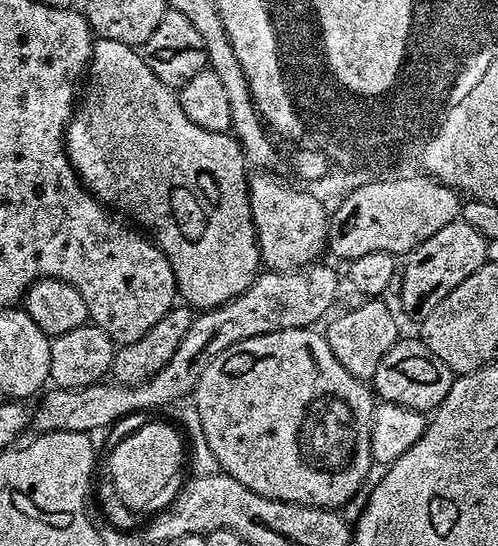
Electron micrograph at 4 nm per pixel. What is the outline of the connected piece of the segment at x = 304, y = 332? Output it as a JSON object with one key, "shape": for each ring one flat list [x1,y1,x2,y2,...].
{"shape":[[314,328,290,329,280,333,270,333,260,337,250,337,237,343,232,349,226,349,220,357,210,361,203,377,199,380,198,387,193,394,195,409,199,412,199,425,203,428,203,437,211,448,213,456,219,460,218,468,226,476,237,479,245,487,249,487,257,495,269,498,270,501,282,501,289,505,309,505,324,511,339,511,346,501,351,501,359,493,367,472,373,469,371,459,371,418,377,405,377,397,368,382,360,381,333,355,326,336]]}

